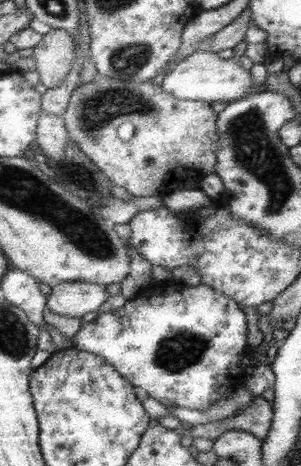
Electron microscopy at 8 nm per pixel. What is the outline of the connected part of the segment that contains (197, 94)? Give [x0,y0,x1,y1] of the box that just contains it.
[161,50,256,104]

